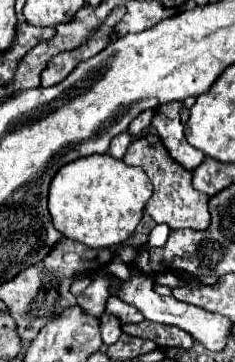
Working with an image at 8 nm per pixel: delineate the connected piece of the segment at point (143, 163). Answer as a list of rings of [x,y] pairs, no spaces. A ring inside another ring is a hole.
[[[144,136],[144,138],[134,138],[132,146],[128,146],[128,152],[122,158],[128,166],[140,166],[152,186],[154,194],[146,202],[146,212],[158,222],[158,224],[168,224],[172,230],[176,228],[192,228],[192,230],[204,230],[210,226],[210,212],[208,212],[208,196],[200,194],[198,190],[192,188],[192,172],[184,170],[178,162],[174,162],[164,148],[162,140],[158,136]]]

